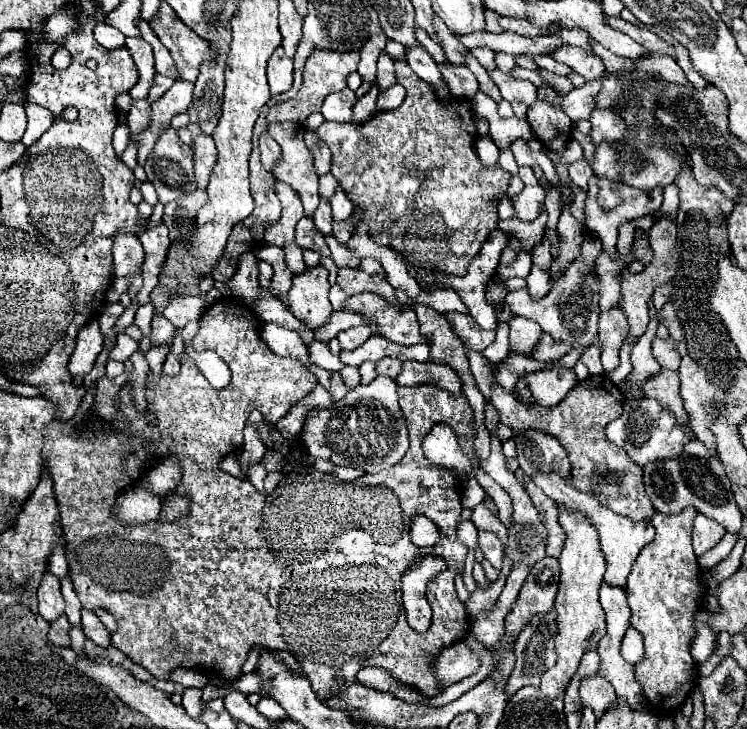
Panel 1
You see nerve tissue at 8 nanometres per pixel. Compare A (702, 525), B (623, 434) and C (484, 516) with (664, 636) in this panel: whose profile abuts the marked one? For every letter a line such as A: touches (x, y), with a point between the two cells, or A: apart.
A: touches (691, 536)
B: apart
C: apart

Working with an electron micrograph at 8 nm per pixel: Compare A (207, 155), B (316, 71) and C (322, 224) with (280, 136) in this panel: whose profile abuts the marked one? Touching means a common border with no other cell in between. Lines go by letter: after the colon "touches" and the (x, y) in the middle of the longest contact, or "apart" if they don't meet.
A: apart
B: touches (287, 121)
C: touches (316, 207)

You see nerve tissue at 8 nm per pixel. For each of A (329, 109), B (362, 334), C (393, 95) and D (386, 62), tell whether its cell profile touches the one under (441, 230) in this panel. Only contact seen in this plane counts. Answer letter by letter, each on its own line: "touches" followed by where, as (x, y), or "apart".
A: touches (336, 121)
B: apart
C: touches (400, 103)
D: touches (394, 71)

